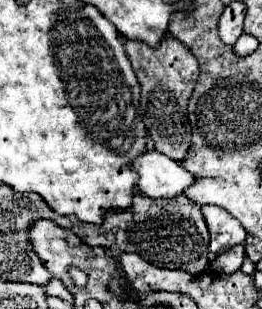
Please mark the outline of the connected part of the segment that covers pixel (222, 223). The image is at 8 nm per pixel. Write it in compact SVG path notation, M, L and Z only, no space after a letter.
M210 204L200 206L200 210L202 210L208 230L210 230L210 252L216 254L216 252L228 250L230 246L244 242L246 230L234 216L226 214L222 208L210 206Z

